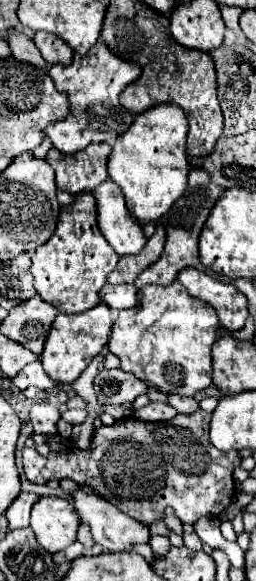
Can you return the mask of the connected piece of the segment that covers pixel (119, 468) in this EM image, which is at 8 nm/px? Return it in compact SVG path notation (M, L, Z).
M196 410L194 414L176 414L174 420L168 422L142 422L134 418L124 418L112 426L100 426L98 430L94 430L90 446L86 450L70 446L68 452L40 456L34 448L24 448L24 474L34 484L46 484L50 480L62 478L86 484L98 496L146 526L162 520L166 508L172 508L182 524L196 524L198 518L220 516L230 506L234 494L232 472L236 466L240 466L240 458L236 452L218 452L210 444L208 430L210 414L204 410Z

